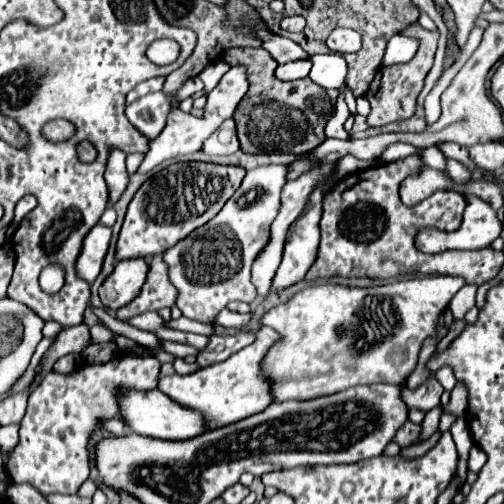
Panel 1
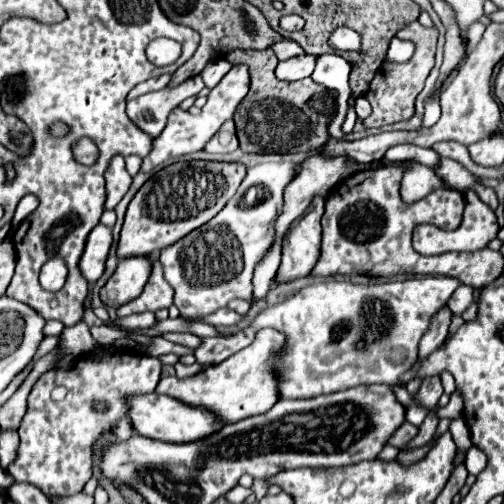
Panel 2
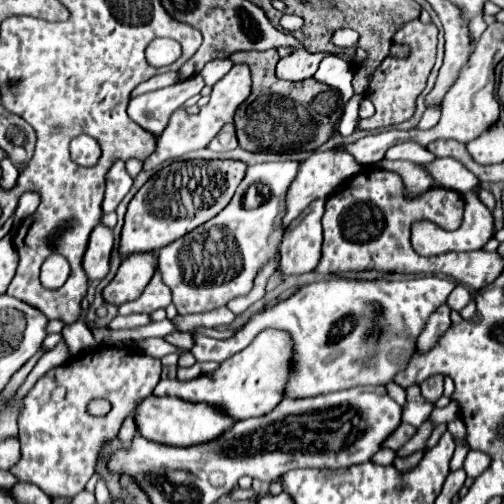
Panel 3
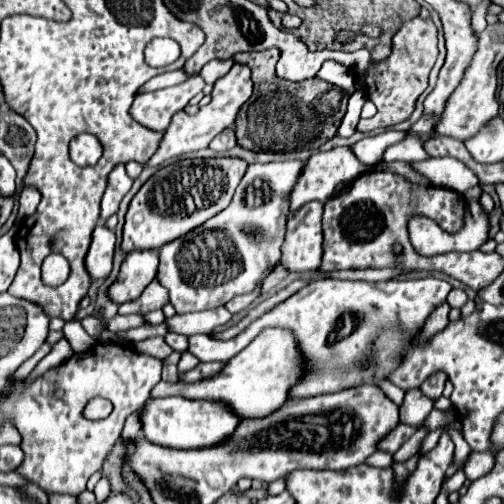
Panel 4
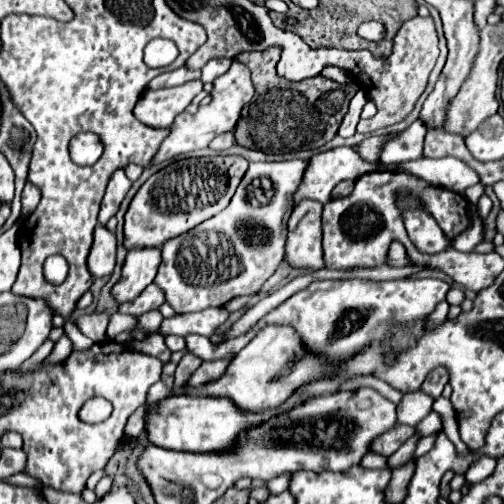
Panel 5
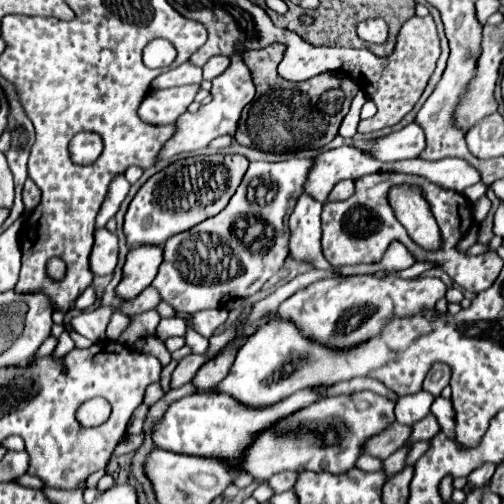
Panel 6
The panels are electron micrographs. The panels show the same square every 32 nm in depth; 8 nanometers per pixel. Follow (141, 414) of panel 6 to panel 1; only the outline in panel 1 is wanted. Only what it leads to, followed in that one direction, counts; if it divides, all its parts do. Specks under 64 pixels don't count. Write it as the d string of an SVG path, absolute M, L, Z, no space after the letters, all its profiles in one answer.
M112 418L108 420L101 420L100 425L115 436L126 436L126 423L121 418Z

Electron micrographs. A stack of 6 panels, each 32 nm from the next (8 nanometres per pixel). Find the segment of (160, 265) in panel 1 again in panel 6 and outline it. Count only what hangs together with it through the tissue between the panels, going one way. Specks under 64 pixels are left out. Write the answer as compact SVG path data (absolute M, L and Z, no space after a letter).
M148 286L140 296L136 296L134 300L128 300L128 302L122 302L120 306L120 312L122 314L128 314L128 316L136 316L136 314L142 314L146 310L152 310L160 304L160 292L156 292L156 288Z

